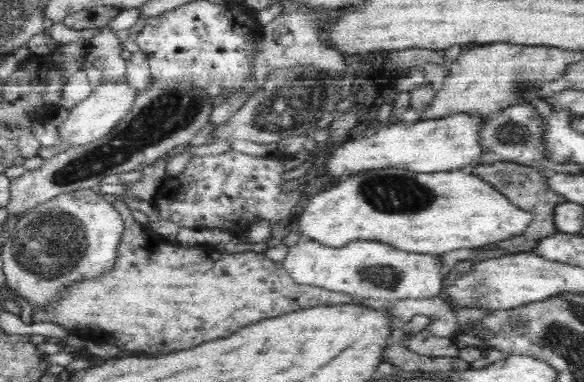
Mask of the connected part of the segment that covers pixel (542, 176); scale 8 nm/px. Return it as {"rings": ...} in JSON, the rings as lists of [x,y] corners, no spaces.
{"rings":[[[498,159],[496,162],[483,163],[478,165],[472,174],[476,177],[483,178],[490,185],[493,185],[500,193],[503,193],[514,205],[519,206],[520,209],[531,210],[535,214],[535,219],[531,221],[526,232],[520,236],[512,236],[511,239],[499,241],[496,244],[488,244],[487,249],[500,249],[506,253],[519,254],[528,253],[536,247],[536,244],[543,239],[543,237],[551,236],[558,232],[555,229],[555,209],[567,201],[559,193],[552,191],[546,185],[546,178],[549,173],[540,172],[528,165],[520,165],[516,162],[502,161]]]}

